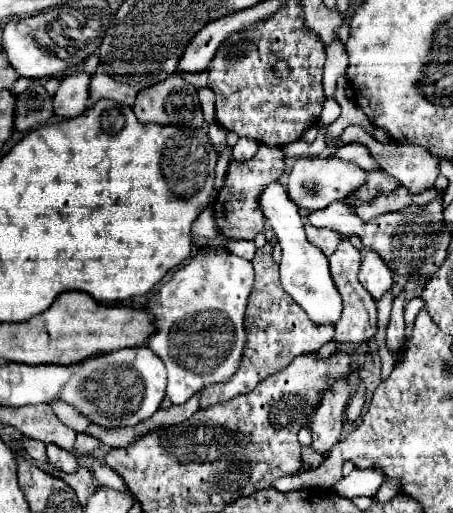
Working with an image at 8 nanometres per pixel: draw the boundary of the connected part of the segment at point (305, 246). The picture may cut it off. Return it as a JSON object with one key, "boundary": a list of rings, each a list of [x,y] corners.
{"boundary":[[[277,182],[269,188],[265,188],[265,192],[261,194],[261,210],[265,214],[265,218],[269,220],[279,246],[283,250],[283,260],[281,260],[281,286],[283,290],[307,312],[307,316],[317,322],[317,324],[337,324],[337,320],[341,318],[341,296],[333,284],[331,272],[329,272],[329,264],[327,264],[327,256],[313,244],[307,242],[305,238],[305,230],[301,222],[301,216],[297,212],[297,206],[289,200],[287,192],[283,190],[283,186]]]}

